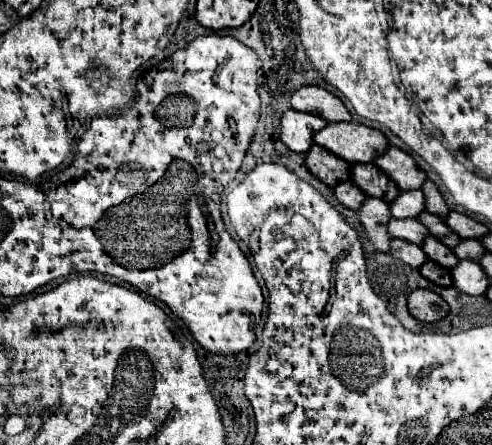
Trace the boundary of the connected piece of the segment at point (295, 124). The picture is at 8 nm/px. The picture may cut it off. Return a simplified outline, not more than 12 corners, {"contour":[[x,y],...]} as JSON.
{"contour":[[290,110],[282,116],[282,142],[308,152],[314,134],[328,122]]}

